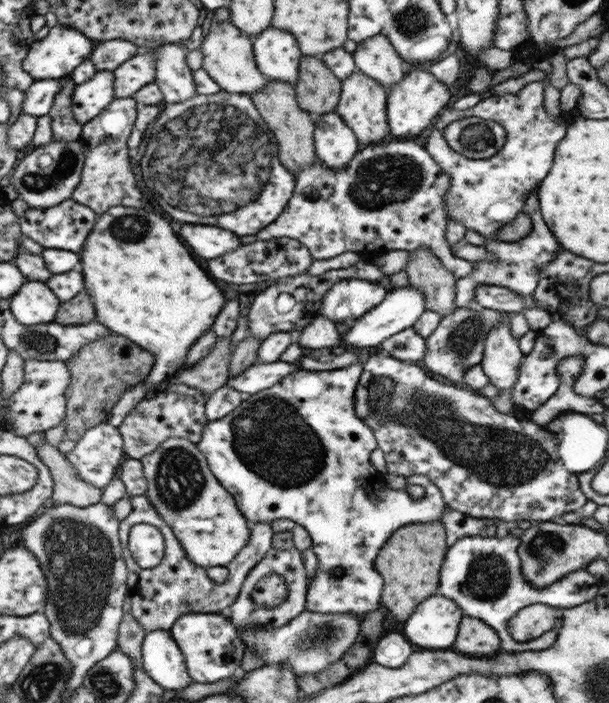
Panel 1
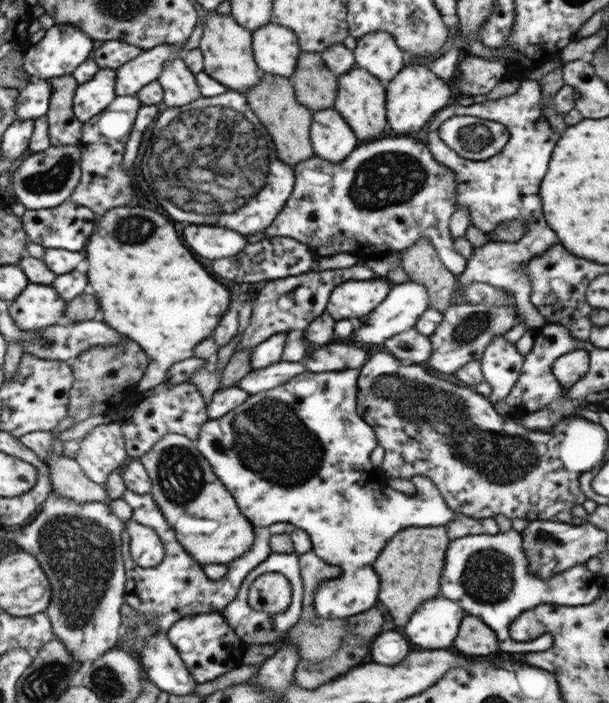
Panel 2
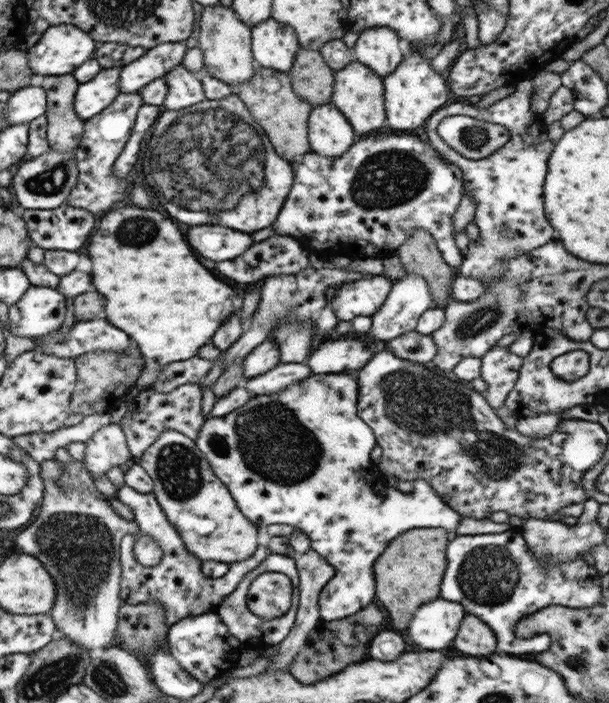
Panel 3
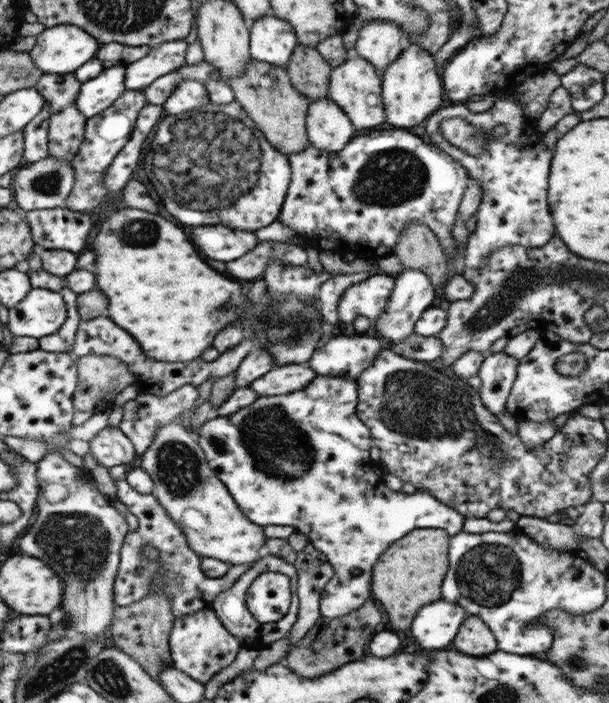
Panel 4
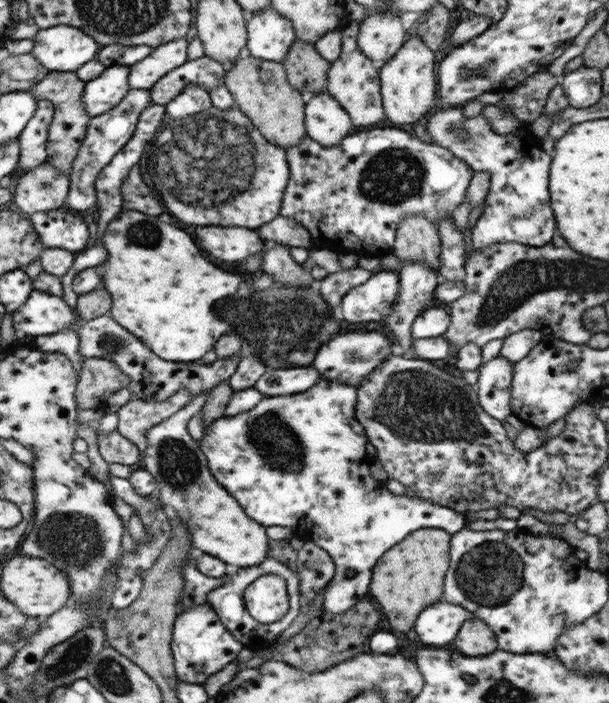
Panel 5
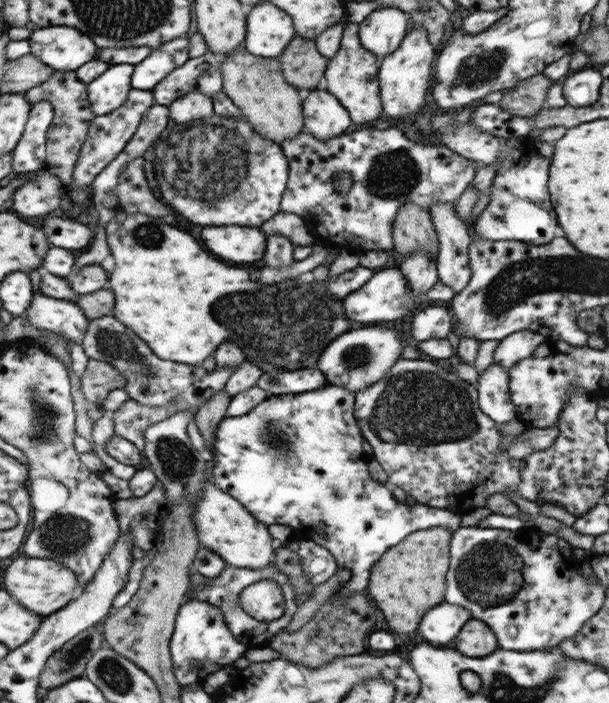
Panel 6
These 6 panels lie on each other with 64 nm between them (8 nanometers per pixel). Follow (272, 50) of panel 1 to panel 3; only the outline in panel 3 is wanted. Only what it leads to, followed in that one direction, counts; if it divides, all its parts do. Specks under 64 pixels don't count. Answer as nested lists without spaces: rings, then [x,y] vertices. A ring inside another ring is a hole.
[[[273,18],[255,24],[251,30],[251,56],[255,66],[289,72],[295,52],[299,50],[297,34],[291,26]]]

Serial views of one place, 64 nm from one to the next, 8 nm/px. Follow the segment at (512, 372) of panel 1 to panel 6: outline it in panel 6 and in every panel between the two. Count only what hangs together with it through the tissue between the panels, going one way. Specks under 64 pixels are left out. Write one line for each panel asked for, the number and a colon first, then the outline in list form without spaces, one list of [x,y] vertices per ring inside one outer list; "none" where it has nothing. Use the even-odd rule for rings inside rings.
2: [[[495,336],[491,344],[485,348],[479,364],[483,372],[483,382],[491,388],[489,402],[501,402],[511,392],[513,384],[517,382],[523,366],[523,358],[513,342],[507,342],[505,336]]]
3: [[[493,346],[481,358],[481,380],[485,384],[485,402],[497,410],[505,404],[505,398],[513,390],[513,384],[519,378],[519,368],[523,364],[521,356],[509,352],[507,346]]]
4: [[[493,352],[481,362],[481,368],[477,372],[481,380],[479,400],[483,408],[487,408],[493,416],[507,410],[507,398],[517,376],[517,364],[519,360],[507,356],[505,352]]]
5: [[[497,356],[487,364],[481,364],[477,374],[479,380],[475,390],[477,390],[479,406],[491,418],[503,422],[511,414],[509,388],[513,380],[513,362]]]
6: [[[491,364],[483,374],[477,378],[477,404],[479,410],[489,416],[497,424],[505,424],[513,418],[515,406],[509,400],[509,372],[497,364]]]

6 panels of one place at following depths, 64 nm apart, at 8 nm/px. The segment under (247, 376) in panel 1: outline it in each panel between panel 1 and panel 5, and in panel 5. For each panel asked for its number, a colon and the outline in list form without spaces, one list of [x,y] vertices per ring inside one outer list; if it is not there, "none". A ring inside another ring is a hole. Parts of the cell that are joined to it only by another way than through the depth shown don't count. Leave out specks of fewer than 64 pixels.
2: [[[277,362],[267,368],[249,370],[249,374],[245,374],[239,382],[235,382],[235,388],[241,388],[247,396],[253,396],[259,392],[273,390],[275,386],[283,386],[283,382],[287,382],[291,376],[297,376],[303,372],[305,372],[303,364]]]
3: [[[281,362],[281,364],[277,364],[275,368],[271,368],[265,374],[247,378],[241,386],[253,398],[255,396],[269,396],[269,394],[275,394],[279,390],[289,388],[291,384],[297,386],[297,382],[301,382],[301,378],[305,378],[309,374],[311,372],[309,372],[309,368],[305,364],[285,364],[285,362]]]
4: [[[289,364],[289,366],[279,366],[263,374],[261,378],[251,382],[251,392],[257,396],[269,396],[269,394],[285,394],[293,390],[307,388],[315,372],[307,364]]]
5: [[[289,368],[289,370],[267,370],[253,388],[259,394],[265,396],[277,396],[277,394],[299,394],[305,392],[311,384],[319,382],[319,372],[313,368]]]

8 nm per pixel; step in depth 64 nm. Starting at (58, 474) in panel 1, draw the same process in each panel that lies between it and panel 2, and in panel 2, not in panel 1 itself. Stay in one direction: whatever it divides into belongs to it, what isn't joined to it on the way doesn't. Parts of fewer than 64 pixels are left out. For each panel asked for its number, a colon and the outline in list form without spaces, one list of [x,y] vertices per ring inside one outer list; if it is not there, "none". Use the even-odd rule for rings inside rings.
2: [[[47,454],[45,464],[49,466],[49,478],[53,490],[67,500],[75,500],[79,504],[85,502],[109,502],[107,490],[97,482],[89,480],[81,466],[71,458],[59,458],[57,454]]]

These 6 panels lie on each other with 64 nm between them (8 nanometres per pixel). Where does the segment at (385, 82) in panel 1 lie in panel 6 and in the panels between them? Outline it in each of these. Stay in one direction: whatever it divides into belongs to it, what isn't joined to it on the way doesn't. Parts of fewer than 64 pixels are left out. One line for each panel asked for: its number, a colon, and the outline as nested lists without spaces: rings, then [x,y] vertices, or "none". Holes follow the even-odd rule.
2: [[[371,32],[357,40],[353,58],[355,66],[367,70],[371,76],[387,84],[401,68],[403,52],[397,48],[395,38],[389,32]]]
3: [[[369,28],[363,30],[355,42],[353,60],[369,66],[377,76],[389,76],[403,60],[399,50],[401,38],[391,28]]]
4: [[[367,20],[363,28],[357,30],[357,34],[359,36],[353,52],[371,62],[377,74],[385,72],[385,68],[403,52],[403,48],[399,46],[399,42],[403,42],[399,24]]]
5: [[[369,14],[359,22],[357,50],[373,60],[377,66],[391,60],[391,56],[407,40],[407,30],[401,28],[397,14]]]
6: [[[375,8],[359,24],[359,42],[369,50],[377,60],[391,54],[409,30],[405,12],[399,8]]]

